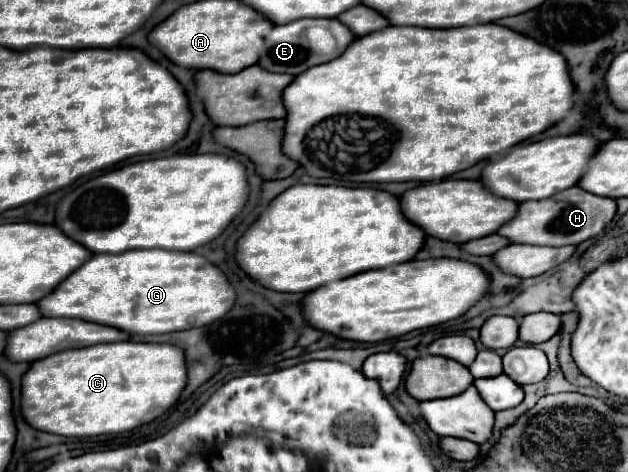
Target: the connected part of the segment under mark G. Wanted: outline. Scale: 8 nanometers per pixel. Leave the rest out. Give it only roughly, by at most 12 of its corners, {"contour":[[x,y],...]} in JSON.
{"contour":[[194,252],[94,254],[44,316],[130,334],[220,320],[228,276]]}

